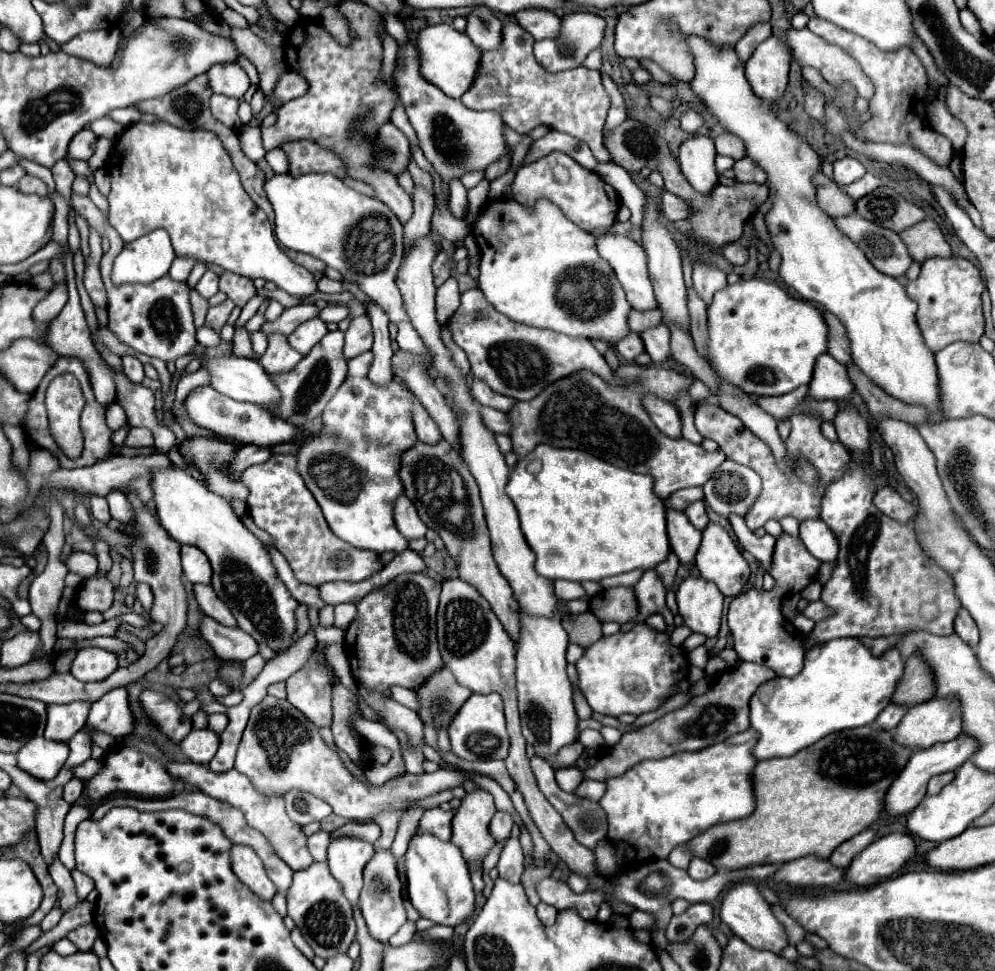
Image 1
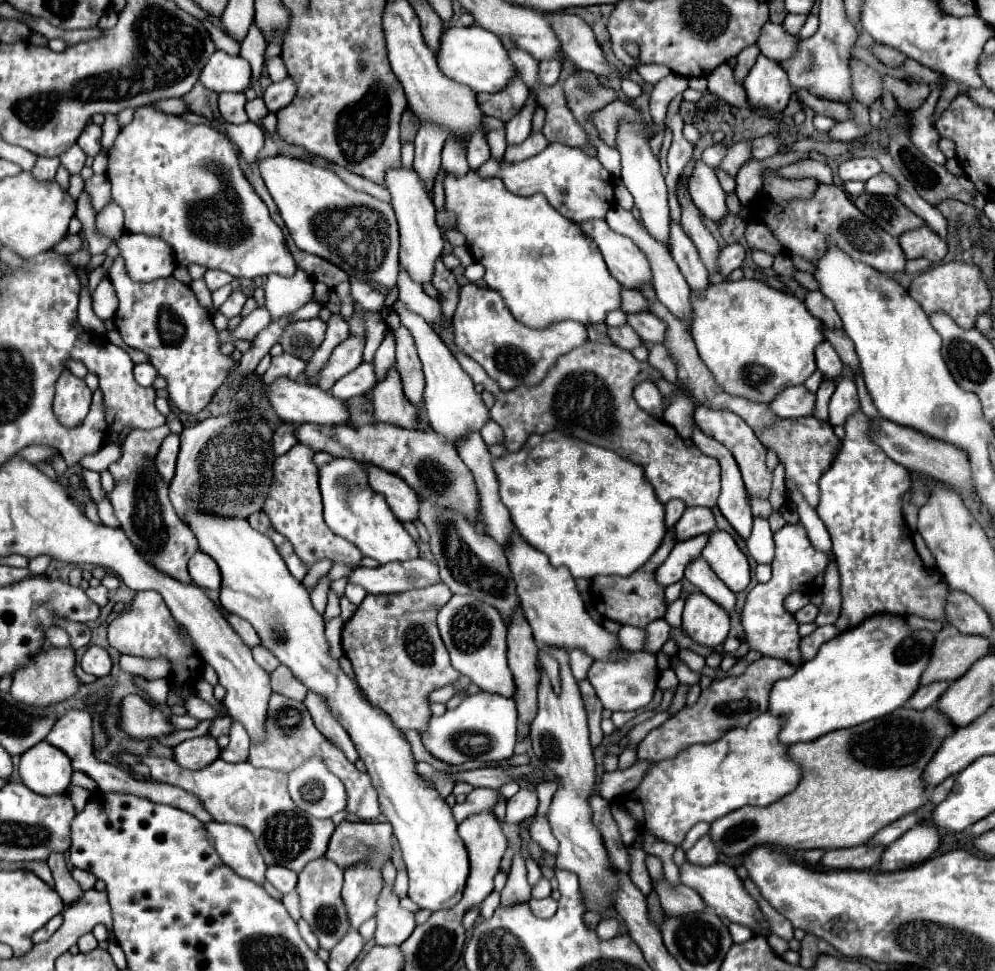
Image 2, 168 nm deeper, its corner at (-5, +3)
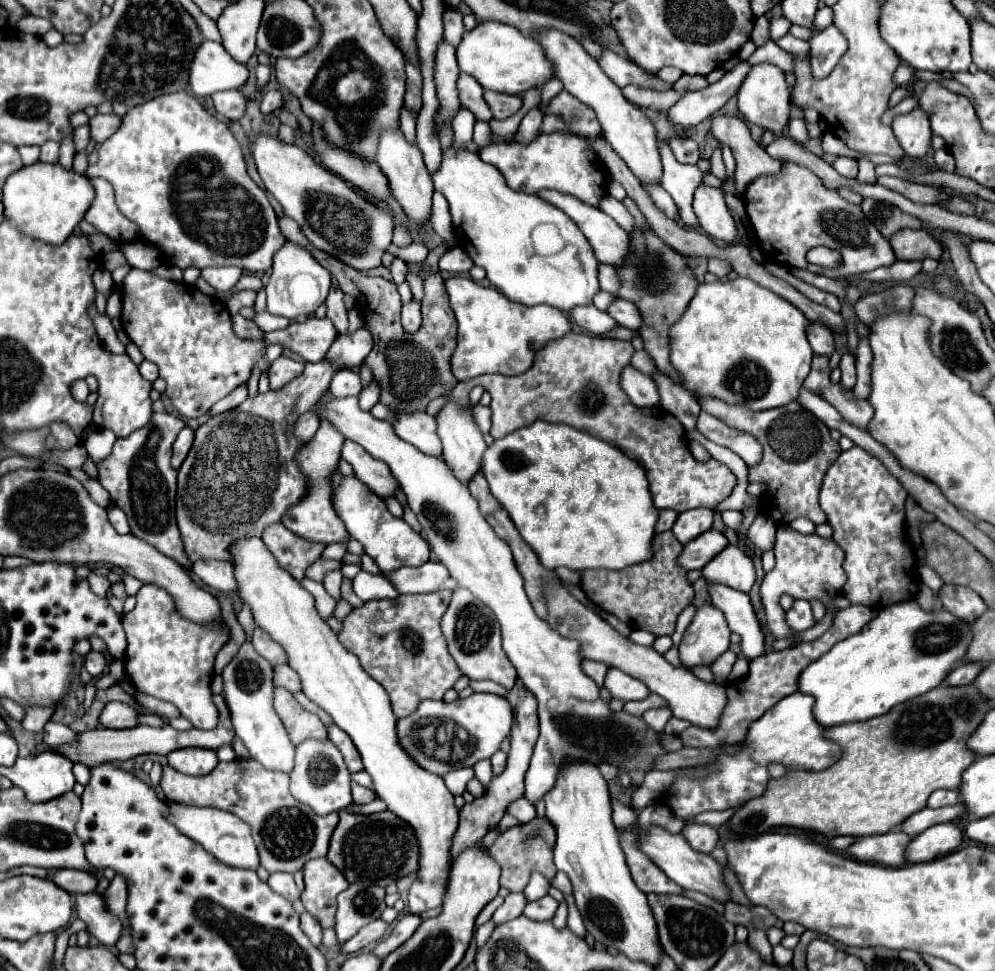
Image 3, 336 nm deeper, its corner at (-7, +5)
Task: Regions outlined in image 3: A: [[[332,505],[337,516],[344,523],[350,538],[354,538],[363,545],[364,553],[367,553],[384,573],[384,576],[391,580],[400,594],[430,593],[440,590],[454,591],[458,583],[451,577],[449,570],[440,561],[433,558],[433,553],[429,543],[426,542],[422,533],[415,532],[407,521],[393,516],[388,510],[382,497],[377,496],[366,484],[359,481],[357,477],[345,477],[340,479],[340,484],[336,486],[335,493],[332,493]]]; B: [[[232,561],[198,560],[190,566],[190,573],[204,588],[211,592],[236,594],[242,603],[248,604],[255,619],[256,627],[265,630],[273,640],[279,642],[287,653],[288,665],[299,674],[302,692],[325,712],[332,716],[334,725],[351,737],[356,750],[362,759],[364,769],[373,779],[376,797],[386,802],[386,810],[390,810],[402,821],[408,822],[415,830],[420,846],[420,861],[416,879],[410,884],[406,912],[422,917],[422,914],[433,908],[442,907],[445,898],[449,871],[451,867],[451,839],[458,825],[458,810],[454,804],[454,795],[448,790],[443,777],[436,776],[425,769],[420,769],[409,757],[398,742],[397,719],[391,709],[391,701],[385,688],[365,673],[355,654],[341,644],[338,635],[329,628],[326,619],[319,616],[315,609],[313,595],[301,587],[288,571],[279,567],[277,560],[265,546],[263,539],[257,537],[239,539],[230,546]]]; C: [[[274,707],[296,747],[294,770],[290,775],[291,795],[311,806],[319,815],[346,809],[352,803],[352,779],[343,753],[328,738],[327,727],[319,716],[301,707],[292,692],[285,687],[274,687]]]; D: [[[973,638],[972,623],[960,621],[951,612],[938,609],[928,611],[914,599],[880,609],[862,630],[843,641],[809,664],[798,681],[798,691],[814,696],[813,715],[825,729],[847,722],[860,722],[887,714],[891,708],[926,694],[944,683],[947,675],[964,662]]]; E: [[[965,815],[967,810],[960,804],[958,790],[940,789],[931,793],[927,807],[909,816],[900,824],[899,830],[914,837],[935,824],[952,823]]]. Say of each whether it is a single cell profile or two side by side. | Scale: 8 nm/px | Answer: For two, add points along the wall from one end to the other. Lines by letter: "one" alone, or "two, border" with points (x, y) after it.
A: two, border (432, 558), (429, 558), (420, 565), (399, 567), (384, 574)
B: two, border (232, 561), (234, 577), (237, 593)
C: two, border (327, 737), (323, 740), (308, 737), (296, 747)
D: one
E: two, border (959, 803), (936, 808), (927, 807)

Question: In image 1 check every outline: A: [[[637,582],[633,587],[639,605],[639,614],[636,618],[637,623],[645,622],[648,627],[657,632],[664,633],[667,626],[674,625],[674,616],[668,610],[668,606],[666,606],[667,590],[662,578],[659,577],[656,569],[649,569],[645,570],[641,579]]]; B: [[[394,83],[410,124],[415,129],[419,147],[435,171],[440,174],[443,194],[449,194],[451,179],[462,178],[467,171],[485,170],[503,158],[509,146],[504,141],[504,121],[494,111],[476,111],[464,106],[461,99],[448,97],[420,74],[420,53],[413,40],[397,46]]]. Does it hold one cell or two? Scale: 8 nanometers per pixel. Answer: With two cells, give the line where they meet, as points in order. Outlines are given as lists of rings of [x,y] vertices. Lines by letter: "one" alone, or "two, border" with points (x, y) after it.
A: two, border (645, 621), (650, 614), (656, 611), (665, 620), (667, 625)
B: one

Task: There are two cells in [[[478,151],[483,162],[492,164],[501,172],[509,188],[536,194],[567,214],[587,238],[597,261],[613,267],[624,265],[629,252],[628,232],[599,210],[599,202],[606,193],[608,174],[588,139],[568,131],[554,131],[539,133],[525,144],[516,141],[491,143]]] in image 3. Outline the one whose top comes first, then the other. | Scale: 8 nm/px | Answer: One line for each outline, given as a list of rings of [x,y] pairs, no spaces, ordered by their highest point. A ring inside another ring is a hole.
[[[568,131],[539,133],[533,141],[522,144],[516,141],[489,144],[478,150],[478,156],[495,166],[505,178],[507,186],[527,194],[536,194],[547,189],[571,194],[590,206],[598,207],[606,193],[608,174],[588,139]]]
[[[543,189],[536,193],[539,198],[542,198],[548,204],[552,204],[555,208],[567,214],[575,225],[583,232],[583,235],[591,245],[593,253],[597,257],[597,261],[603,264],[608,264],[613,267],[624,265],[625,258],[629,252],[628,232],[623,230],[615,220],[604,214],[599,207],[590,206],[585,202],[581,202],[578,198],[571,197],[571,194],[560,193],[559,191]]]

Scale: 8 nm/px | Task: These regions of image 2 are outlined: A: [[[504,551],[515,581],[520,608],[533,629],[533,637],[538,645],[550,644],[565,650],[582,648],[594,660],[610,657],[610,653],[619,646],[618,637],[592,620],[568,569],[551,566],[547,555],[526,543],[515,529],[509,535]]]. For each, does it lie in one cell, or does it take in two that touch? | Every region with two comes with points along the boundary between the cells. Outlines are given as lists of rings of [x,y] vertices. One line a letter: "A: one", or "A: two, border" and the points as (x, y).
A: one

